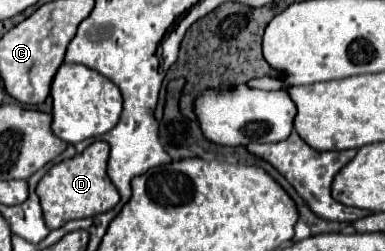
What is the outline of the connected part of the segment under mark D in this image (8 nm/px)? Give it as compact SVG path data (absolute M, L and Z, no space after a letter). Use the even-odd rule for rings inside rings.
M95 141L83 153L65 159L53 165L37 185L37 195L41 199L43 217L49 229L59 229L67 221L93 217L97 213L109 211L119 203L119 191L107 177L107 161L109 161L109 145L105 141Z

